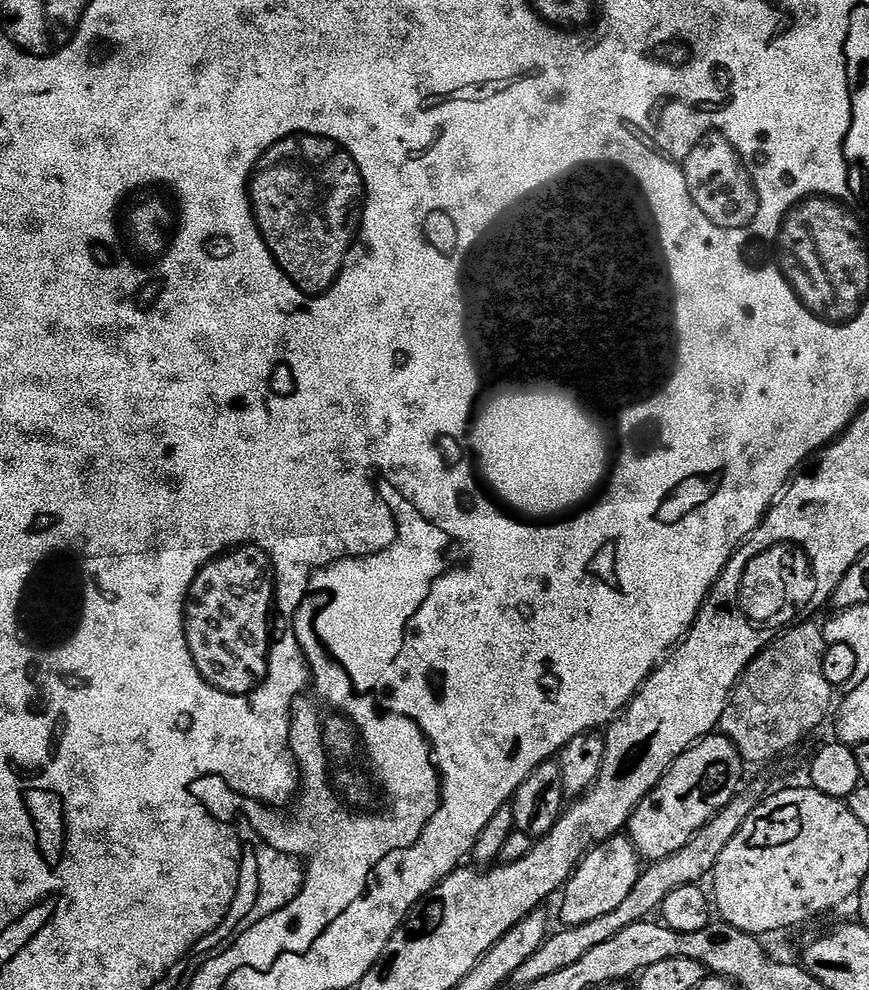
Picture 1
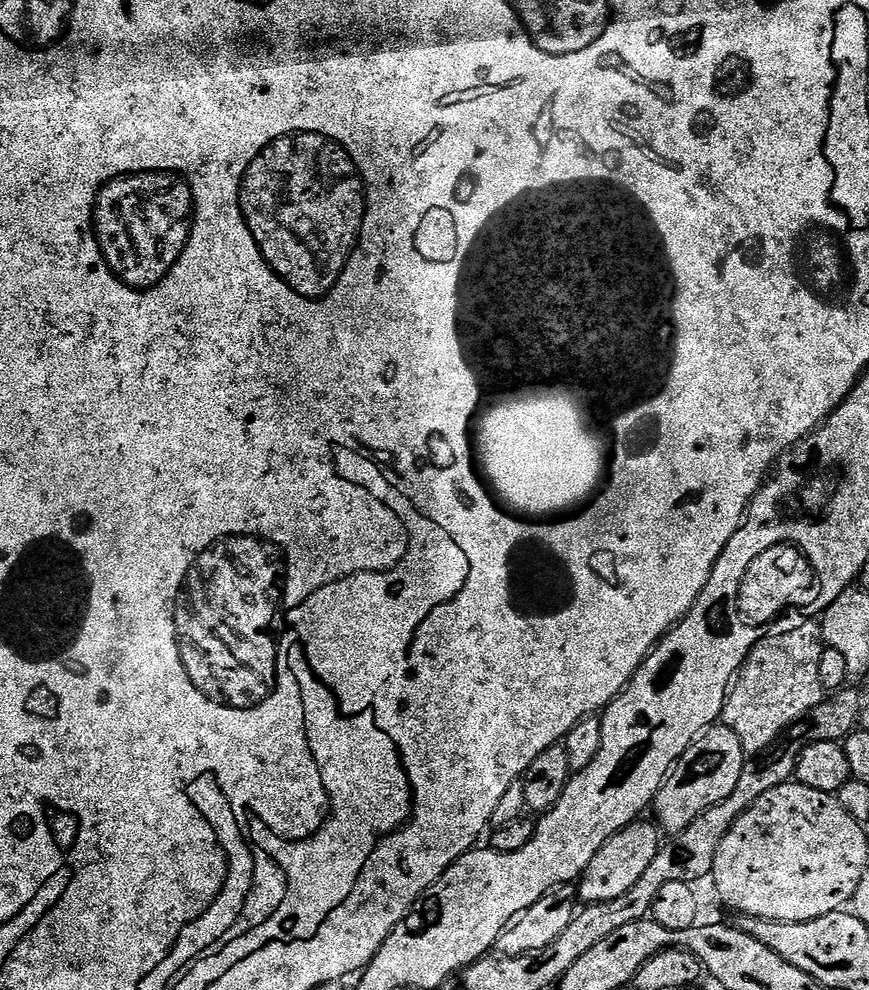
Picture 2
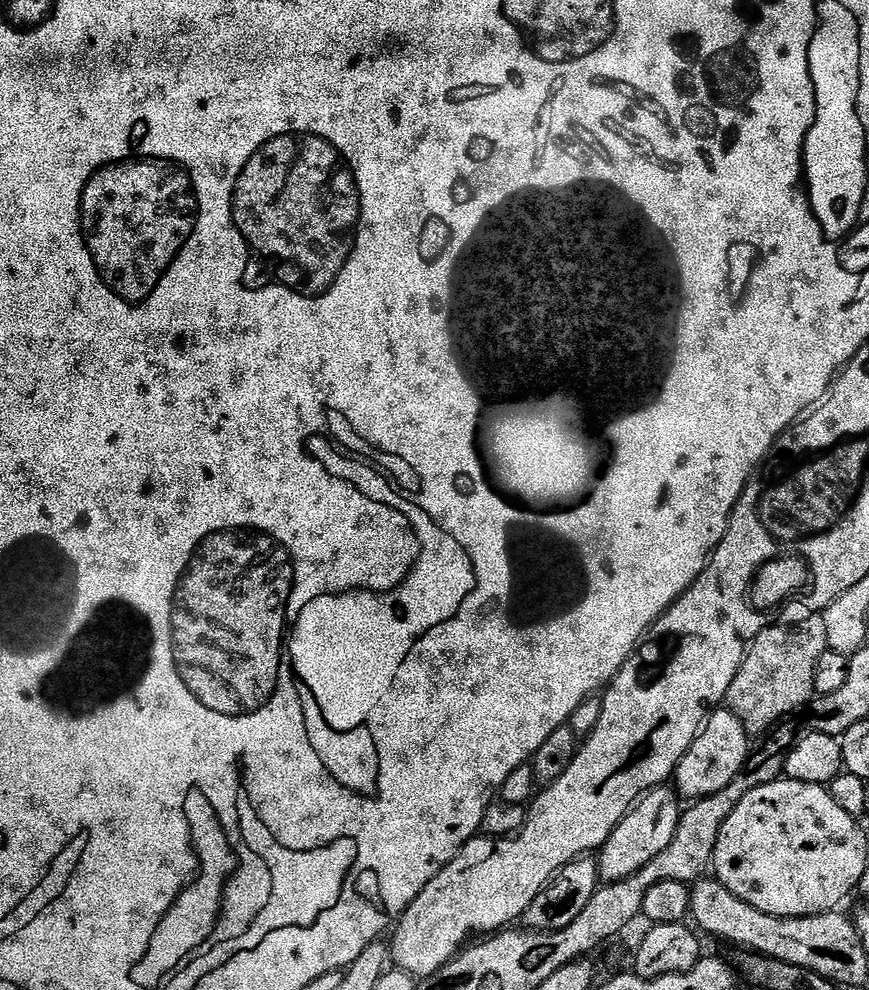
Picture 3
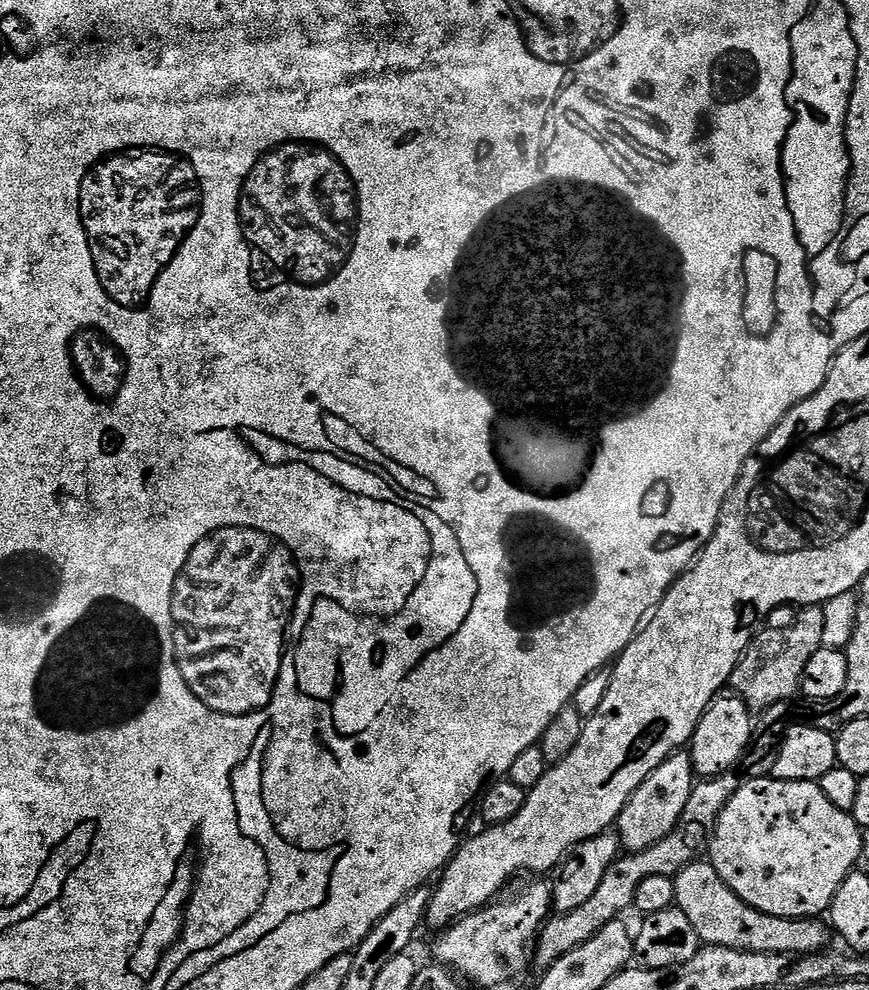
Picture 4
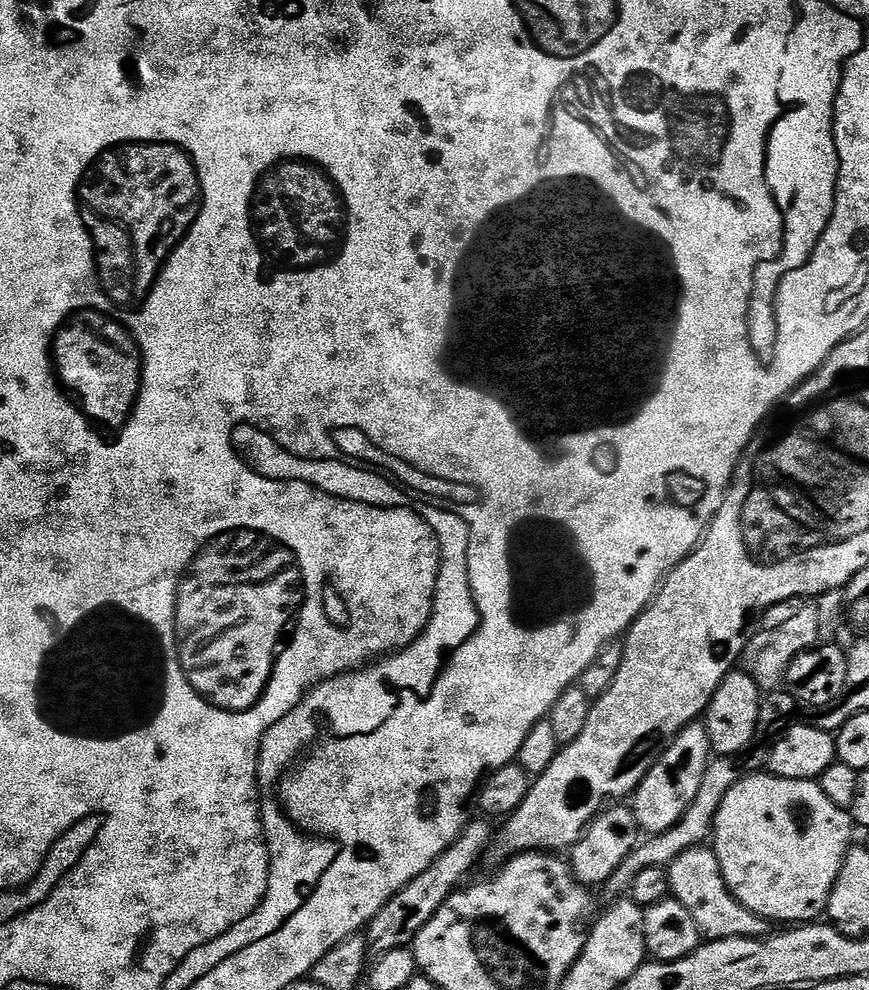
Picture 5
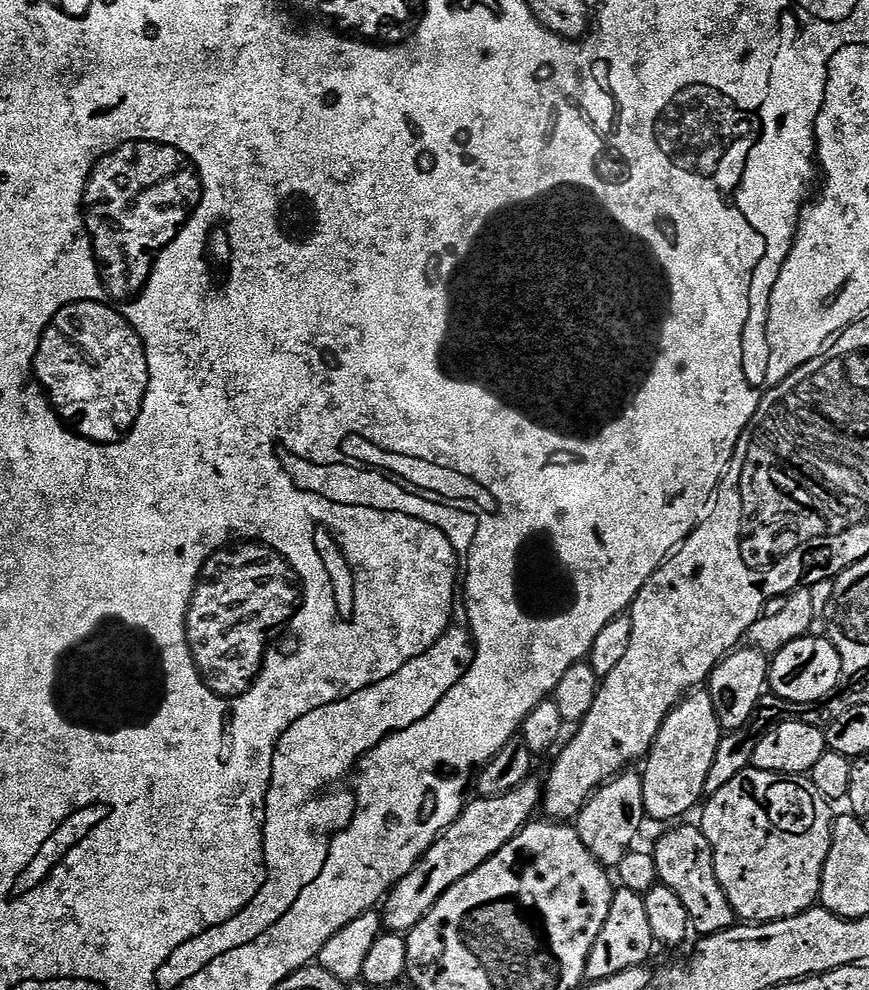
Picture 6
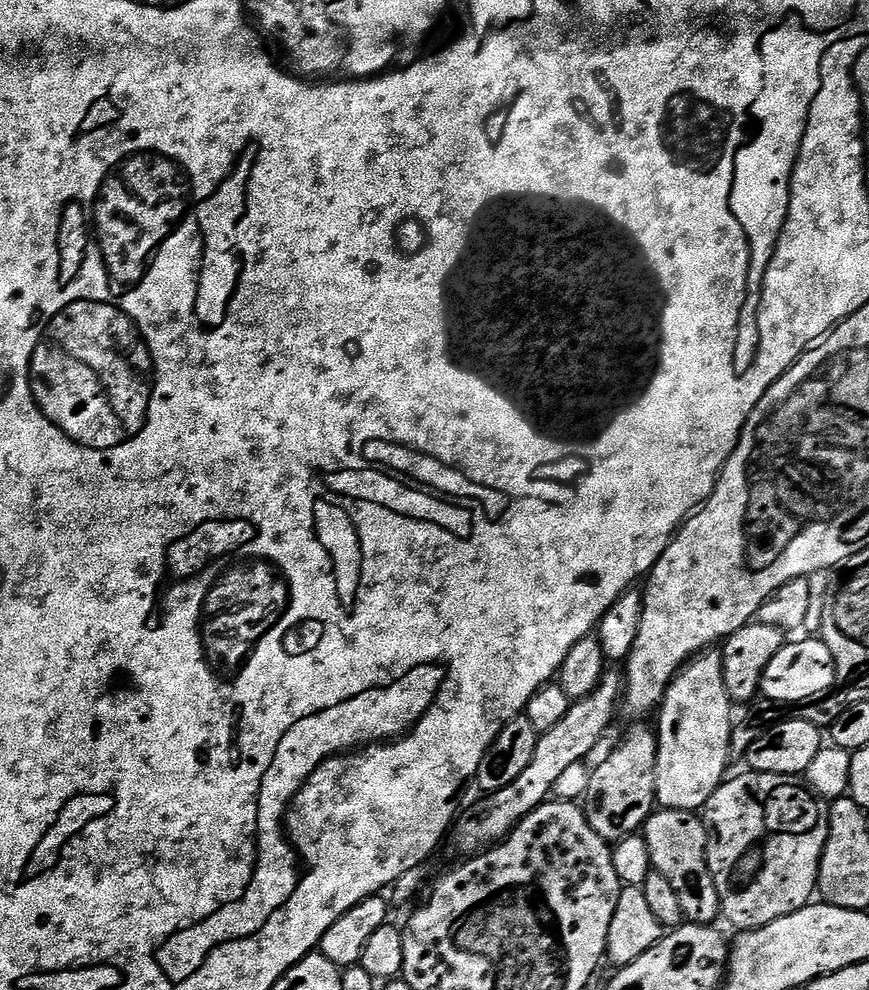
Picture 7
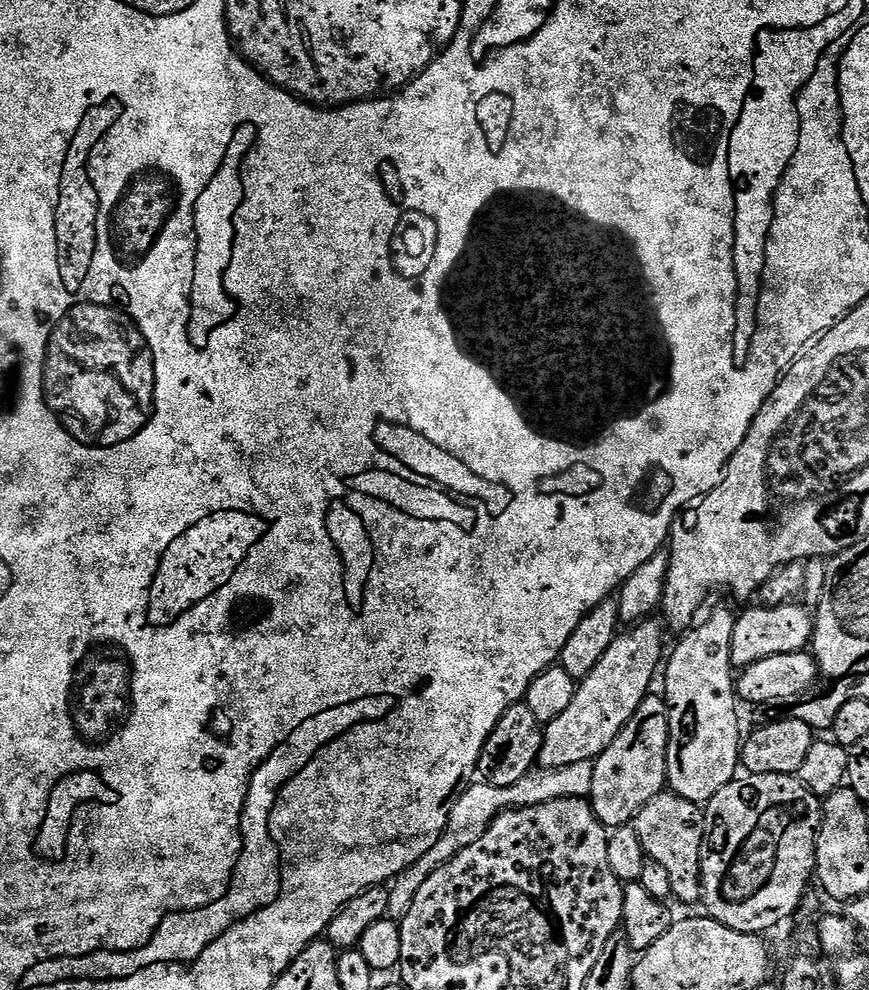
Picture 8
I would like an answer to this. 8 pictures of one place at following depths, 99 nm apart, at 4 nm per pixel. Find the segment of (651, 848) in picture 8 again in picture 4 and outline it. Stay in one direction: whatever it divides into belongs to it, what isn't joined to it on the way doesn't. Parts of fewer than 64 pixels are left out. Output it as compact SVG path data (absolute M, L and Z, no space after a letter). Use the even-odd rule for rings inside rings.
M711 862L688 864L674 877L676 882L675 907L690 918L694 930L698 930L698 938L705 945L713 948L729 948L739 952L754 954L778 954L779 956L811 956L823 952L834 940L829 925L820 918L807 920L791 920L778 918L750 906L714 870Z

